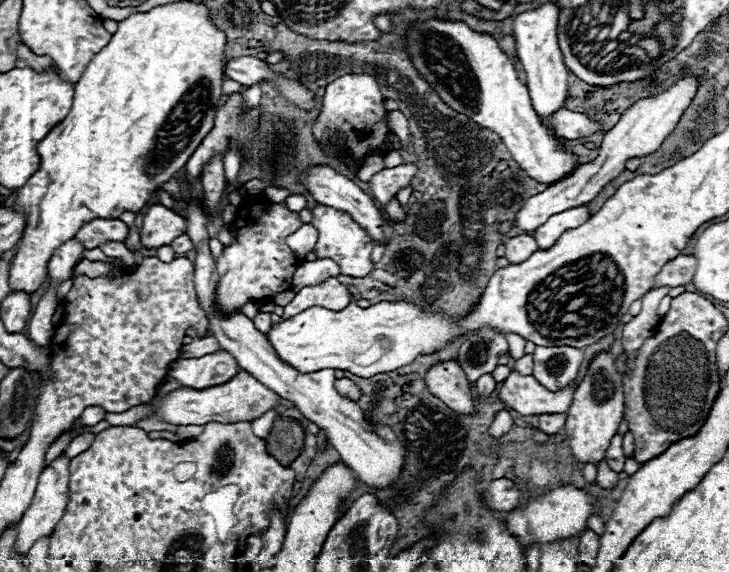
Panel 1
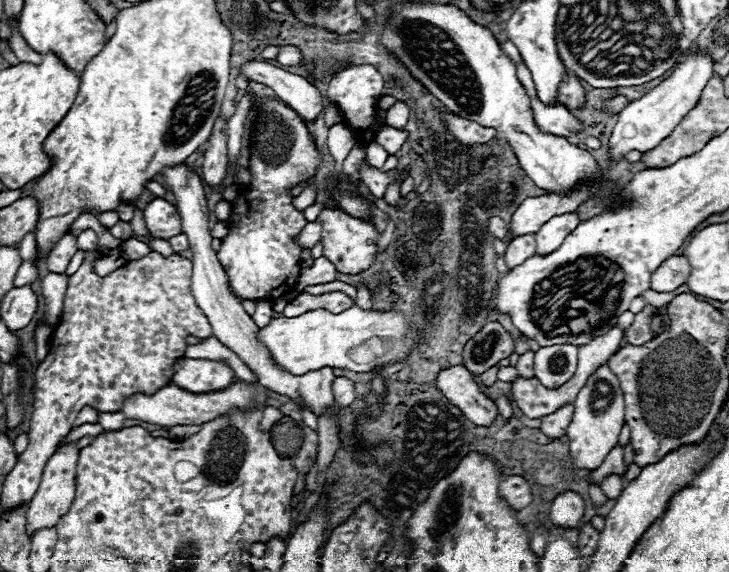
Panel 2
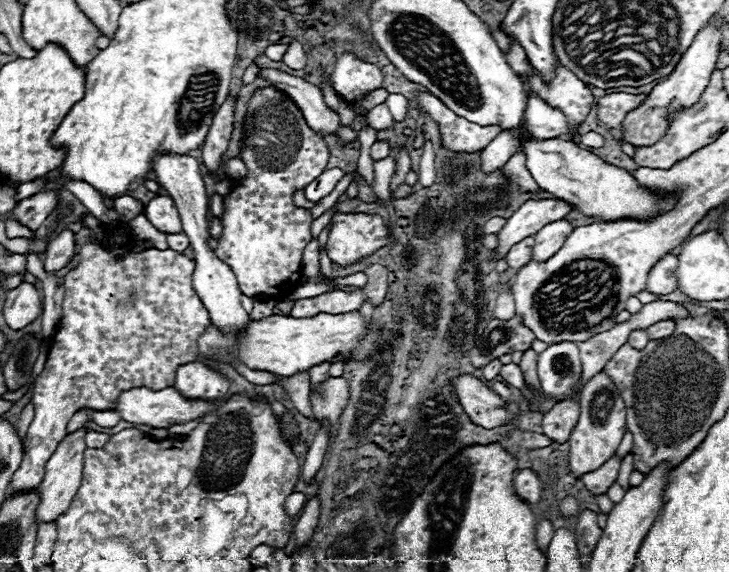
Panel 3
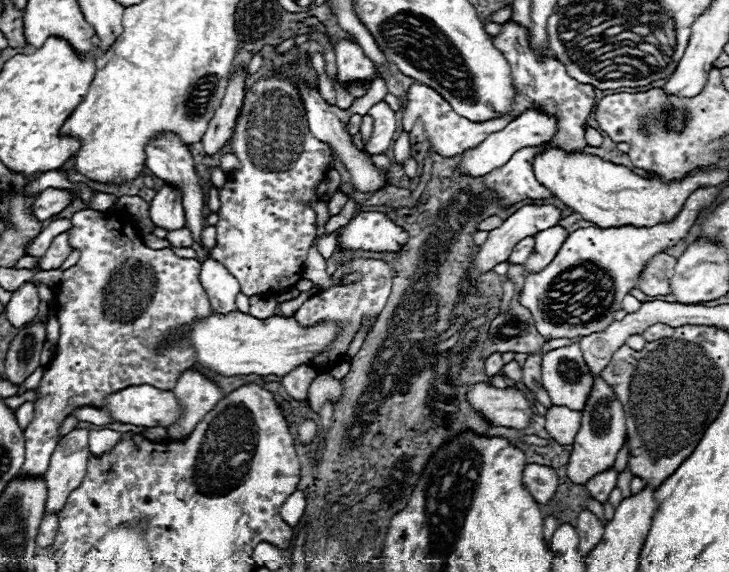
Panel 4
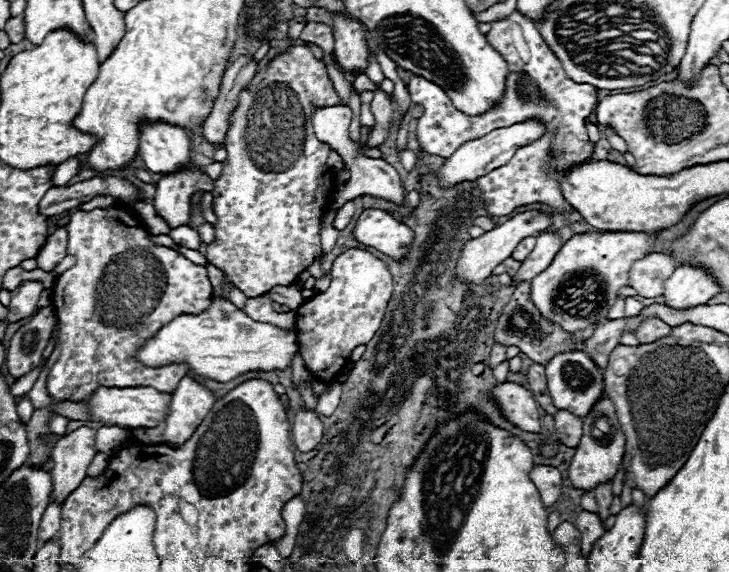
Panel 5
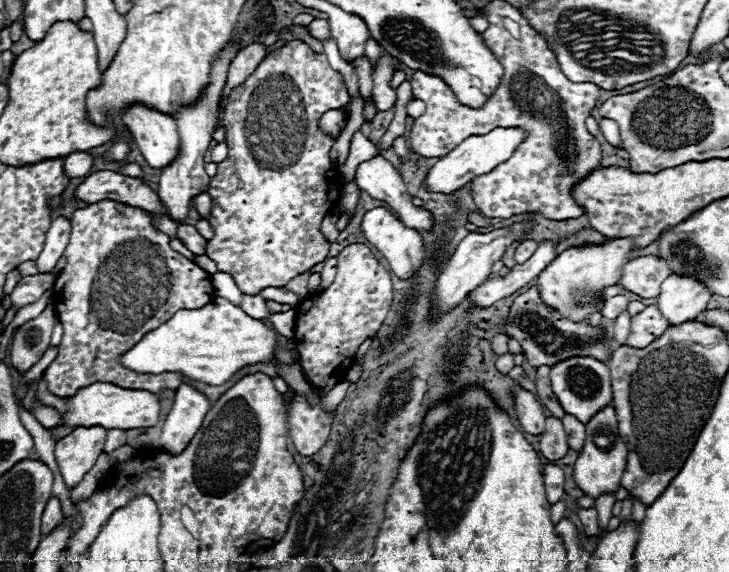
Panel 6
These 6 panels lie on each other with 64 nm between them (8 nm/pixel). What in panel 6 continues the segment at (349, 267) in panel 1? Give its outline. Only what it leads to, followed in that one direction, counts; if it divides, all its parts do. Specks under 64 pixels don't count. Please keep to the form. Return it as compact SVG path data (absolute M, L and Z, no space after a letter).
M372 208L364 214L362 218L362 224L360 224L360 230L364 234L364 238L376 246L384 256L386 260L390 262L392 266L392 272L400 278L408 278L412 276L420 264L424 262L424 248L422 248L422 238L420 234L414 230L414 228L408 228L404 226L396 216L392 216L392 212L388 208Z

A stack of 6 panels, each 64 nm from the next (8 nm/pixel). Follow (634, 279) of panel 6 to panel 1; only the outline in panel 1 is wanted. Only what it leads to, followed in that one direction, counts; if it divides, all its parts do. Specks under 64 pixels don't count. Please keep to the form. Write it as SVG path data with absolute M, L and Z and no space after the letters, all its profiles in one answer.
M680 254L676 260L670 260L670 262L660 270L660 274L656 276L654 288L658 288L658 286L670 286L670 288L674 288L674 286L690 284L692 278L694 278L696 266L698 266L696 256Z

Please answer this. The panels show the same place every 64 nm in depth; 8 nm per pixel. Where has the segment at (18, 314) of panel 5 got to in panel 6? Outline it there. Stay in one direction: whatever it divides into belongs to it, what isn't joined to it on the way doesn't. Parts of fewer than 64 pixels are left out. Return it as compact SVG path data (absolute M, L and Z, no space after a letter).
M52 272L48 274L36 274L36 276L24 276L18 286L14 288L14 292L10 294L12 298L12 312L16 314L20 308L36 302L46 290L50 290L54 286L56 276Z

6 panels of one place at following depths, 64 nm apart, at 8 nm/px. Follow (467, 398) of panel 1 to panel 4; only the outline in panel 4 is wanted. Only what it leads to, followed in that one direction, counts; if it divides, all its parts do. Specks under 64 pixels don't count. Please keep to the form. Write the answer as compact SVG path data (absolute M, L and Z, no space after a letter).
M486 384L468 386L468 404L492 426L524 428L530 422L530 400L516 388L498 390Z

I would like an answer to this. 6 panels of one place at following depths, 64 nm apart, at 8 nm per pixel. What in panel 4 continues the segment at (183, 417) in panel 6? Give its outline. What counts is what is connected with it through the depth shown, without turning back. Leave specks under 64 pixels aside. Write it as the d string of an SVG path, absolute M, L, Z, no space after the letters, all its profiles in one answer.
M188 368L180 374L174 386L174 394L186 408L186 416L168 426L168 438L172 440L186 438L194 430L194 426L206 416L206 412L210 412L224 398L222 388L216 382L208 380L206 374L198 372L196 368Z

